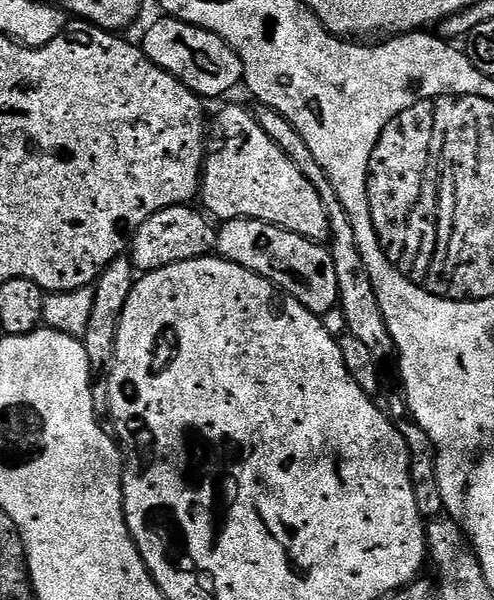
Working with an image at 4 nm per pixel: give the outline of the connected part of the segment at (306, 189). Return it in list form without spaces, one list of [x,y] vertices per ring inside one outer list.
[[[225,108],[219,115],[219,135],[223,144],[206,156],[201,180],[202,206],[216,220],[256,219],[315,243],[326,244],[330,240],[329,217],[317,189],[313,189],[305,173],[285,157],[282,149],[265,137],[250,110]]]

